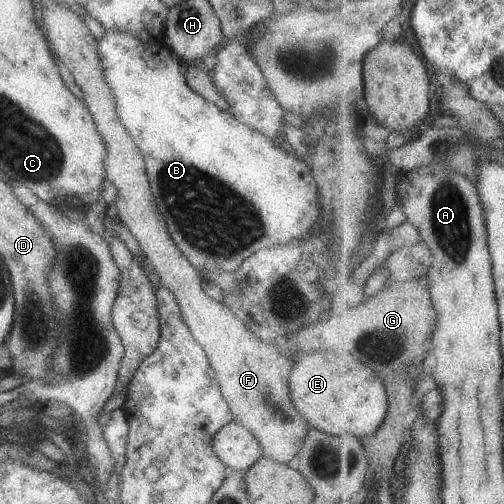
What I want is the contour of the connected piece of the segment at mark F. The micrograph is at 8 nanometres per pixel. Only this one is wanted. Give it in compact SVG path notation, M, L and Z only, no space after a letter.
M55 4L45 6L37 22L47 38L49 50L65 64L75 84L83 90L87 110L91 112L91 120L105 145L104 167L106 179L117 191L117 200L114 202L117 218L137 240L149 266L155 268L161 287L167 288L175 296L181 310L181 320L185 322L193 340L203 348L215 372L221 396L227 402L232 420L253 434L263 457L279 464L292 465L309 427L303 416L293 408L289 398L287 378L293 362L277 351L274 345L261 342L229 308L207 297L199 287L203 280L201 274L171 240L168 228L165 228L166 222L153 200L143 156L115 114L113 94L103 80L103 68L99 52L96 51L97 40L83 24L83 20L67 8Z

